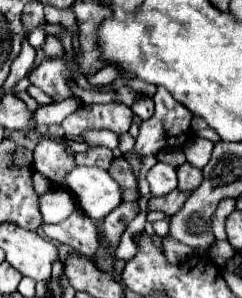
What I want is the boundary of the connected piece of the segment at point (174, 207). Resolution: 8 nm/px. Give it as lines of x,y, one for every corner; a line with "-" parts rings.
174,189
172,193
164,195
164,197
152,197
148,201
148,211
162,211
166,215
174,215
180,211
180,207
184,205
184,201
188,199
188,193
182,193
178,189

